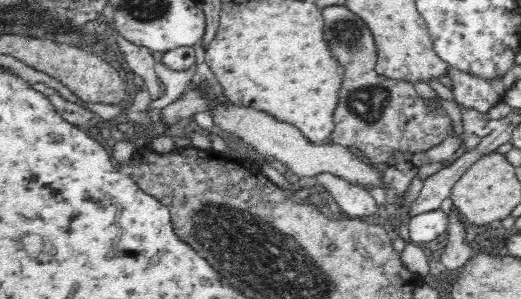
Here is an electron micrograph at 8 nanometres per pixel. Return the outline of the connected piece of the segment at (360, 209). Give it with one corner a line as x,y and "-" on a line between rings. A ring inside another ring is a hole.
331,173
317,174
313,182
323,186
339,208
347,212
350,218
368,217
377,213
378,205
373,196
357,185
352,185

